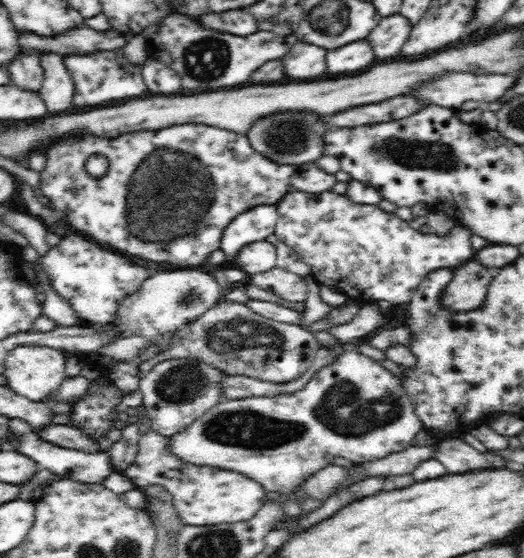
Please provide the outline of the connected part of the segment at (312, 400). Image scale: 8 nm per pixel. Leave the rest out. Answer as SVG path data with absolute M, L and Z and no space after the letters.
M345 342L343 344L343 353L335 358L333 363L326 365L319 371L315 372L313 377L309 379L309 383L295 393L283 393L283 395L275 395L275 397L245 397L245 399L225 400L217 405L213 405L209 411L205 411L201 416L197 417L183 431L169 436L169 448L171 453L181 458L183 462L195 464L197 466L213 466L225 470L233 470L239 472L257 483L261 483L267 491L277 491L282 495L289 493L294 488L297 488L302 482L305 482L308 477L317 473L323 467L333 464L334 457L345 457L354 464L366 463L375 459L387 457L389 454L400 452L401 450L411 446L411 441L419 431L424 429L421 418L415 414L415 404L409 398L409 392L401 386L399 376L387 370L385 366L379 364L376 359L371 359L367 355L359 353L356 342Z

